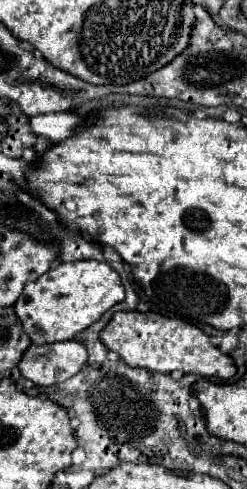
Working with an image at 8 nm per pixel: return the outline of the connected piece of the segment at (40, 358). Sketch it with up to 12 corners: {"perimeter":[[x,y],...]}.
{"perimeter":[[78,339],[32,345],[18,363],[36,385],[58,385],[88,359]]}

